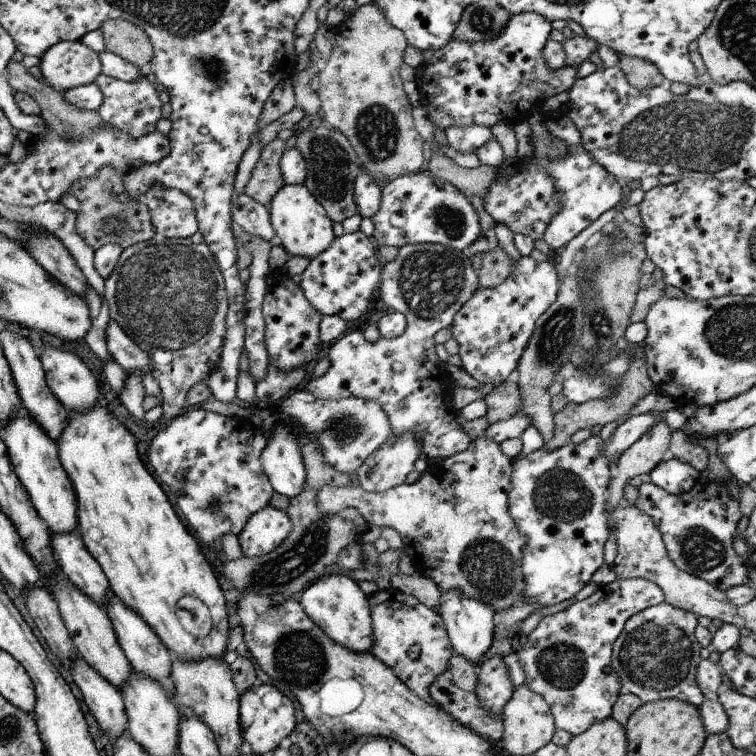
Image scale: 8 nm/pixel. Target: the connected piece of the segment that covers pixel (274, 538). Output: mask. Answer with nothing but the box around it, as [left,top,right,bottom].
[237,505,293,557]

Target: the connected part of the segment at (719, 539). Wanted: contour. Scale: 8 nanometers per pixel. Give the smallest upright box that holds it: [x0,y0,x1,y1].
[635,480,750,592]

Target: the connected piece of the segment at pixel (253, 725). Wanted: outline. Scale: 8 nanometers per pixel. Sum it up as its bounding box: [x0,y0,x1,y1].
[241,683,296,755]

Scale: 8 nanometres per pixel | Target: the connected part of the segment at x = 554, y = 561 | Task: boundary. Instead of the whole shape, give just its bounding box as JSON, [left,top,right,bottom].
[508,435,611,606]

